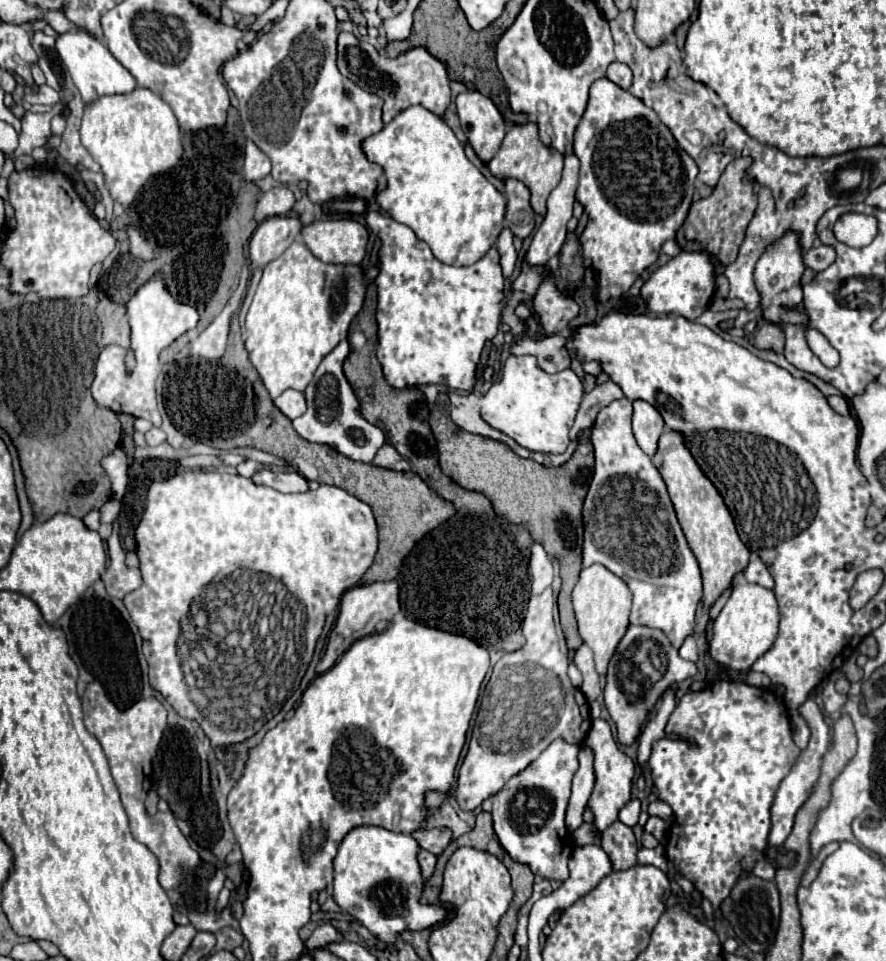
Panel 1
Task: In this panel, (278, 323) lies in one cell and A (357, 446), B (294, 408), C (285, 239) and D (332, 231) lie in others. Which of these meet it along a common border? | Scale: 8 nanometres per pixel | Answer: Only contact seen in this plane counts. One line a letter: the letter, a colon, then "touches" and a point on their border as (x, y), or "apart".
A: touches (321, 360)
B: touches (289, 388)
C: touches (281, 254)
D: touches (322, 260)

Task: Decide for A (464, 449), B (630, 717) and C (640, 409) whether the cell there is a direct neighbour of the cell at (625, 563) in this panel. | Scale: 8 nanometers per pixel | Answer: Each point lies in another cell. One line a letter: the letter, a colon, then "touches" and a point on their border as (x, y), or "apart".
A: touches (582, 543)
B: touches (660, 630)
C: touches (634, 435)

